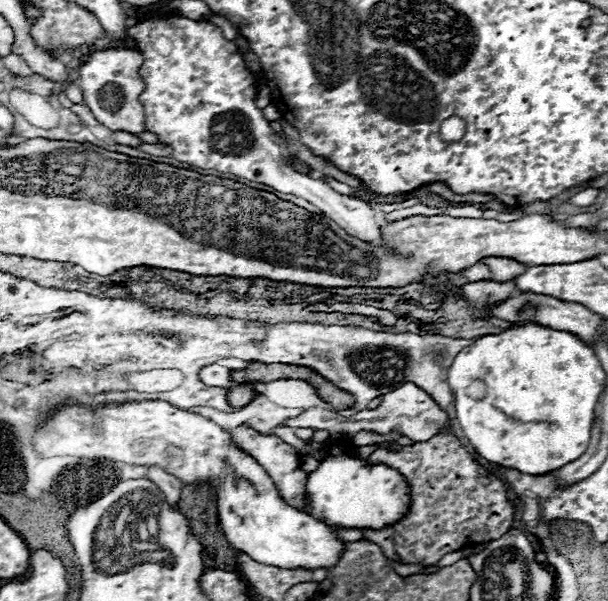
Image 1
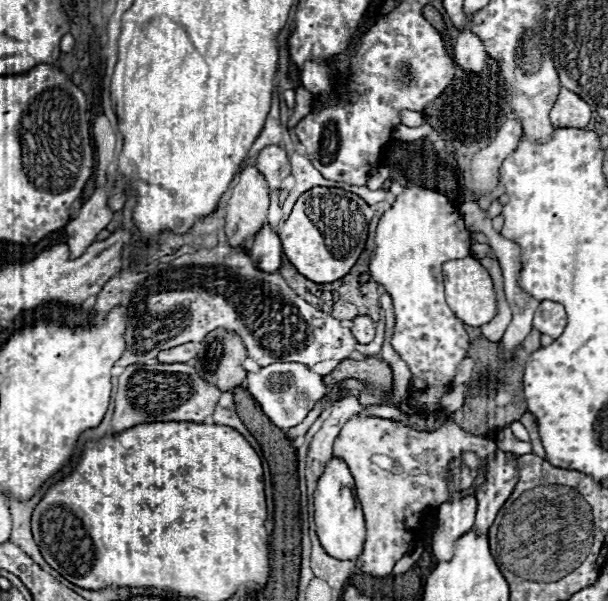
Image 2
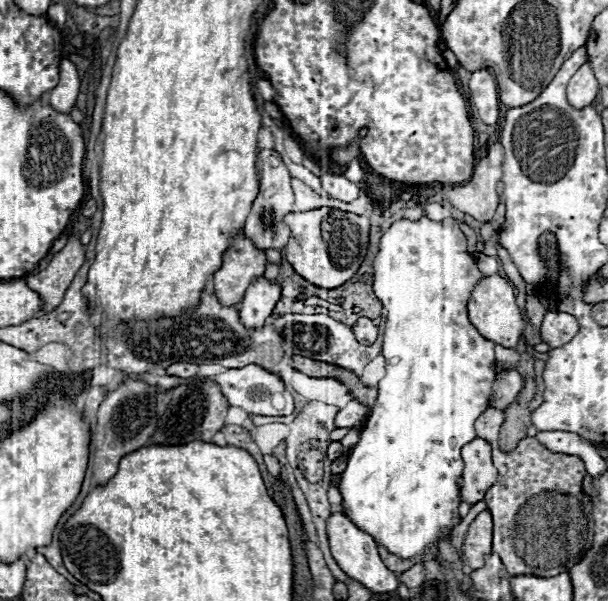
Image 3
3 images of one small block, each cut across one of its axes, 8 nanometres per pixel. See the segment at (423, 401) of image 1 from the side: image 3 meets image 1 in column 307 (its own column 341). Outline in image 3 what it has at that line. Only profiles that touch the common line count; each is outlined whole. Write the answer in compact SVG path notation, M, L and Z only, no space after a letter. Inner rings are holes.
M350 400L336 416L336 428L350 428L350 426L356 426L358 422L364 422L366 418L370 416L370 408L356 402L356 400Z

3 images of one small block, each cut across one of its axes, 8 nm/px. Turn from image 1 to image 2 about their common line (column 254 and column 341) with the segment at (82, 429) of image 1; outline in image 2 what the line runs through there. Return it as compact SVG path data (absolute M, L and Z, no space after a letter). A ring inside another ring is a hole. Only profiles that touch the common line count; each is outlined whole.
M332 458L328 462L322 478L318 480L318 488L314 492L314 522L316 522L318 540L332 558L356 560L364 550L366 526L364 526L362 508L354 494L354 480L350 476L350 470L338 458Z

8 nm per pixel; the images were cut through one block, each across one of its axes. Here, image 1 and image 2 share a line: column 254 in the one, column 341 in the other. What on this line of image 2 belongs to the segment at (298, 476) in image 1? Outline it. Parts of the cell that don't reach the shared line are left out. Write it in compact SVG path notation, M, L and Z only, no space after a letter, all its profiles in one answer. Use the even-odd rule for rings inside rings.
M352 416L334 440L334 456L348 464L356 482L356 496L364 510L366 542L356 560L358 568L374 578L388 576L414 542L414 530L426 508L438 508L442 502L460 500L472 494L474 488L454 494L448 492L444 480L448 462L462 452L476 452L482 458L496 450L498 446L494 440L474 436L452 420L446 420L444 426L434 432L416 432L394 420Z

